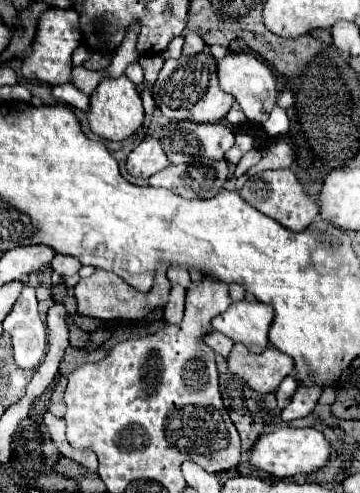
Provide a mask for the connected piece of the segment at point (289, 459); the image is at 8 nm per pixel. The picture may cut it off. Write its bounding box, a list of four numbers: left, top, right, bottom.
[249,427,331,477]

